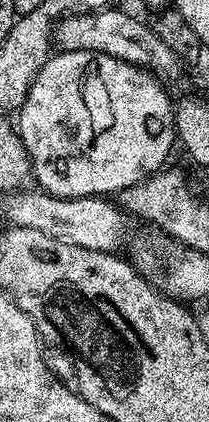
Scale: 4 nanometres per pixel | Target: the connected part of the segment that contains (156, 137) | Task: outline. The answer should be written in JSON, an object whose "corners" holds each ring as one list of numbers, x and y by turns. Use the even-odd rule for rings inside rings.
{"corners":[[73,49,71,51,60,51,51,56,43,67,36,72,36,78,32,80,31,87,24,104,18,110,18,132,24,146,28,152,28,157,32,160,32,172,34,181,43,192,51,197,63,197,73,199,76,197,104,197,105,195,118,195,123,189,129,189,131,185,137,184,149,175,157,172,160,165,168,157,168,152,172,149,172,141,177,140,176,127,174,124,174,105,168,102,168,97,159,89,157,78,149,75,145,70,139,69,136,65,126,63,122,59,114,59,105,53,91,53,85,49]]}

